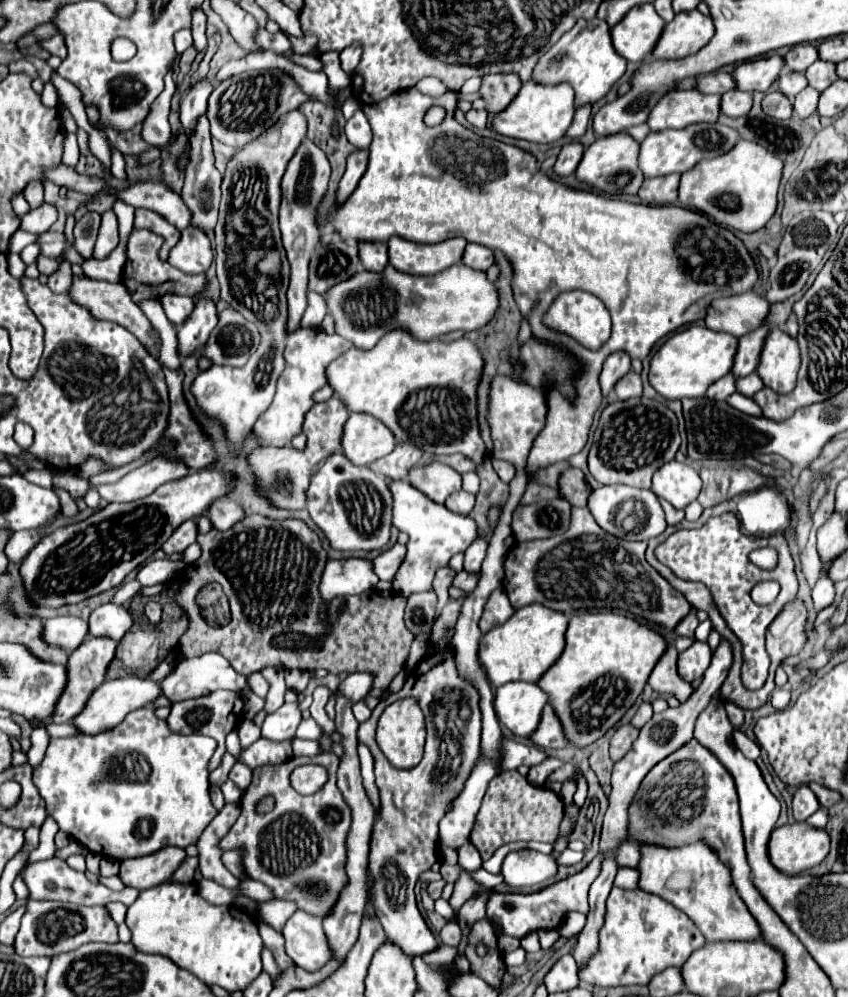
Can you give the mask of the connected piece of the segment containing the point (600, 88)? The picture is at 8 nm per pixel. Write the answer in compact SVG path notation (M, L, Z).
M593 18L593 20L579 20L567 34L563 34L563 38L557 40L537 60L531 80L537 84L551 84L551 86L561 82L571 84L575 90L575 108L581 108L585 104L595 104L597 100L605 98L609 90L615 86L615 82L625 74L625 70L627 62L613 50L609 26L599 18Z

